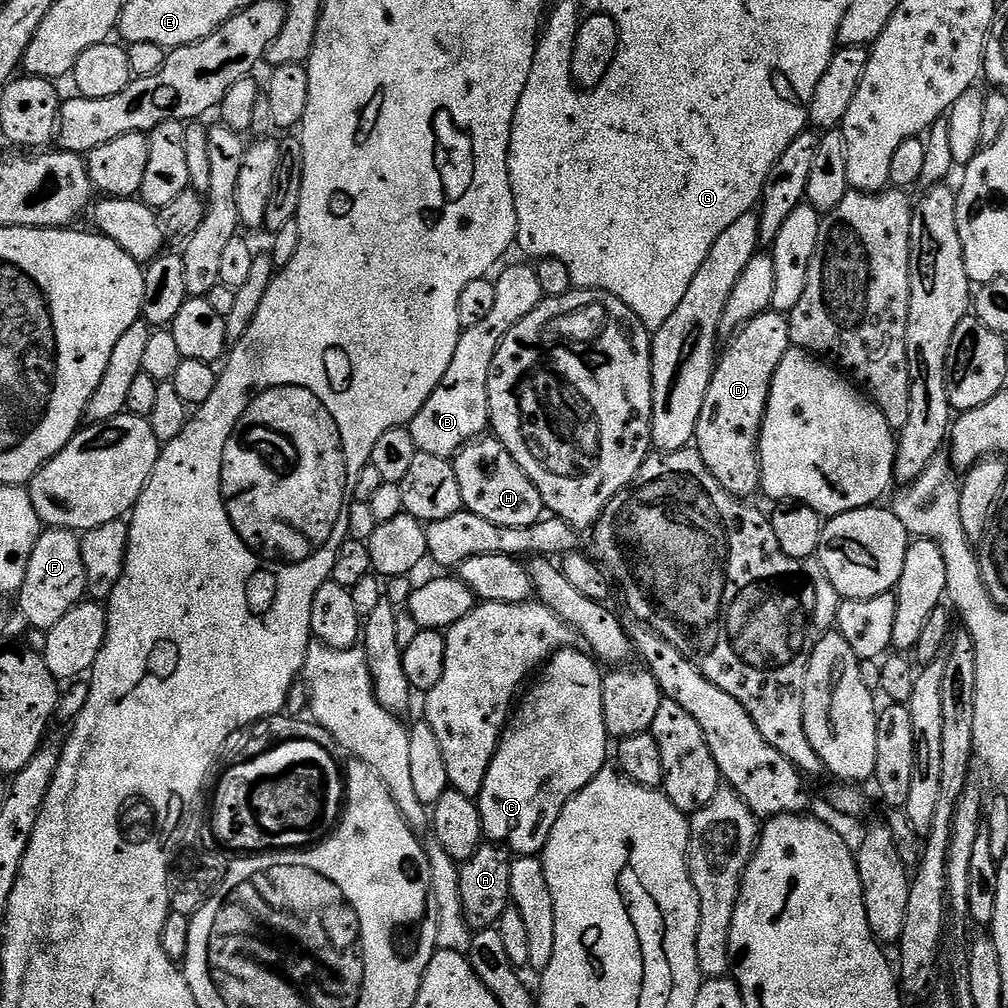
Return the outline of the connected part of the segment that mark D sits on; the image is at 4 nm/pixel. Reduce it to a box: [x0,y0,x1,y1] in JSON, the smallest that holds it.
[694,310,793,498]

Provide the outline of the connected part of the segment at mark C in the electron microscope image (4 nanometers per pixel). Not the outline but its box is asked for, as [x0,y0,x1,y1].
[478,646,610,856]

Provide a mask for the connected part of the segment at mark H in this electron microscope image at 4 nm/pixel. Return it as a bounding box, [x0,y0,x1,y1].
[454,434,545,526]

